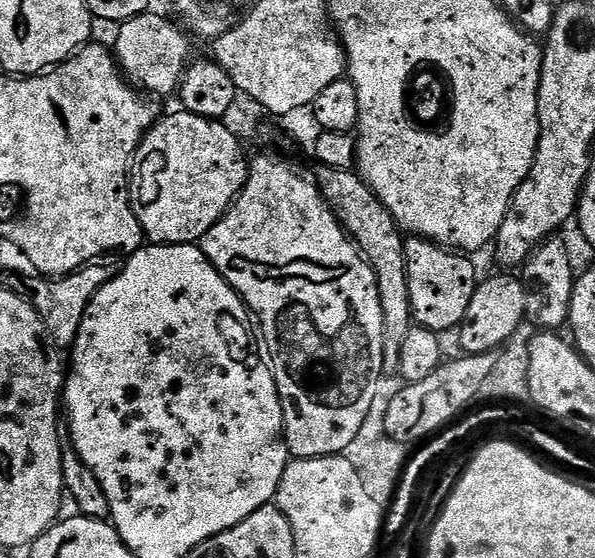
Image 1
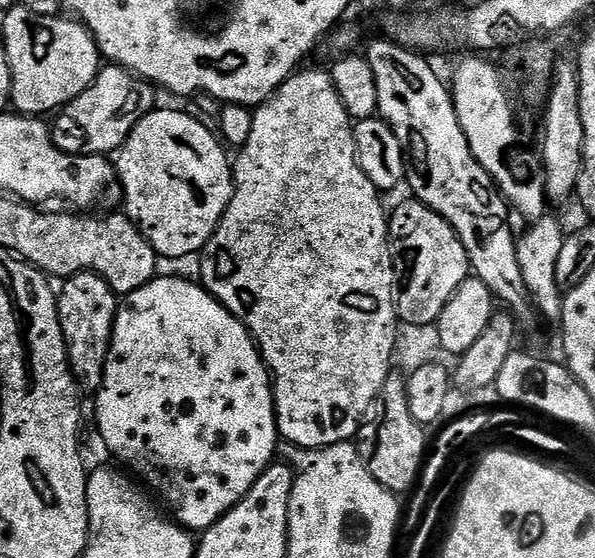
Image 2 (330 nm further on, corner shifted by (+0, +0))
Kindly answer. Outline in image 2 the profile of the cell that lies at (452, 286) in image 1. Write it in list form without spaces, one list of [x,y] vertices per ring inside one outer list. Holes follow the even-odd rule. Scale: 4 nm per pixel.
[[[415,198],[391,209],[388,242],[392,250],[392,267],[396,269],[396,315],[414,326],[435,324],[446,302],[470,274],[468,255],[452,227],[434,210]]]

